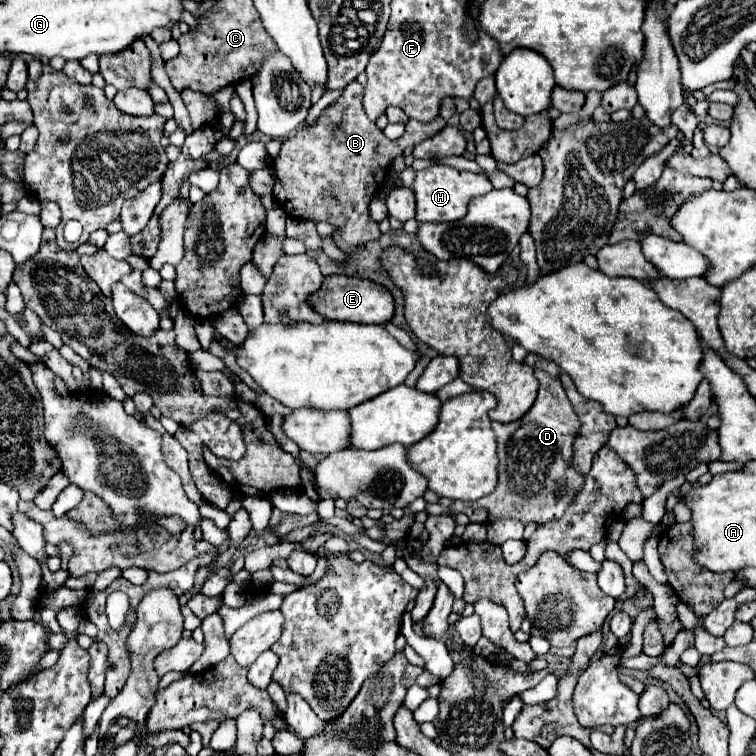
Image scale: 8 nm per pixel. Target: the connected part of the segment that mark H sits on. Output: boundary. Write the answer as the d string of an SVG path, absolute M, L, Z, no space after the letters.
M431 165L423 171L415 173L413 181L413 193L417 199L417 221L431 221L431 223L441 223L441 221L457 221L467 213L467 205L473 197L485 195L493 189L489 183L487 175L483 173L471 173L471 171L457 171L447 165Z

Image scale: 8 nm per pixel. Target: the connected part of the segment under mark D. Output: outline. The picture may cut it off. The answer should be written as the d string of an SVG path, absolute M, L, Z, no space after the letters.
M535 371L539 379L539 395L535 405L521 419L513 423L493 423L493 431L499 441L499 483L497 489L483 499L471 503L453 501L453 509L465 513L473 523L493 523L501 517L519 519L523 525L527 523L547 523L563 517L565 509L573 501L573 493L557 499L553 495L553 483L567 479L569 487L581 491L585 475L581 475L571 459L573 457L573 441L579 435L579 419L573 411L571 401L565 395L559 375L549 375L543 371Z

